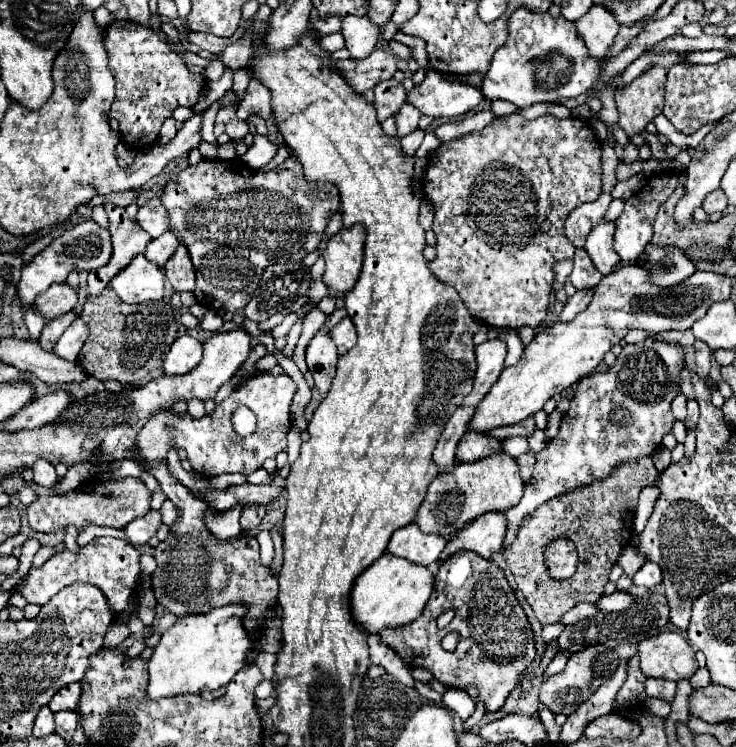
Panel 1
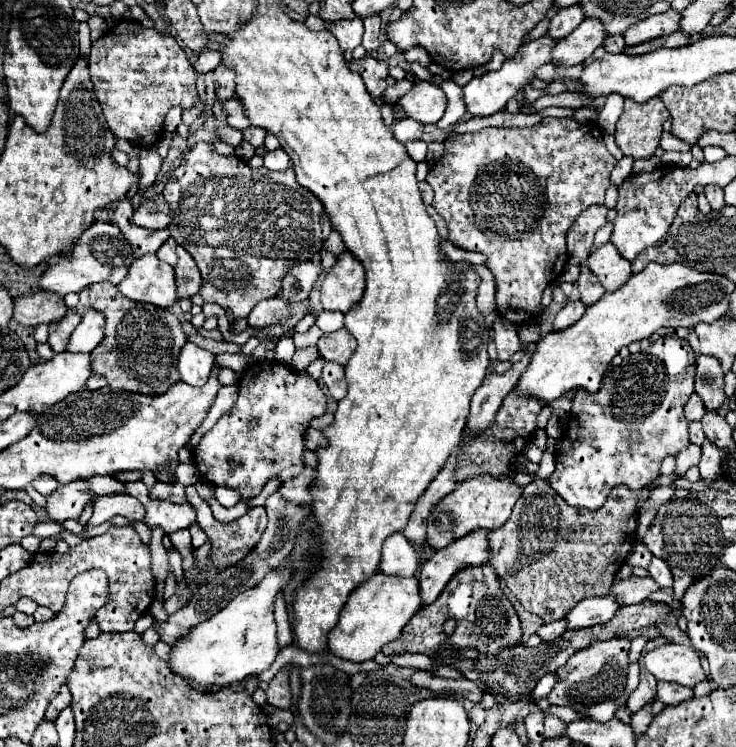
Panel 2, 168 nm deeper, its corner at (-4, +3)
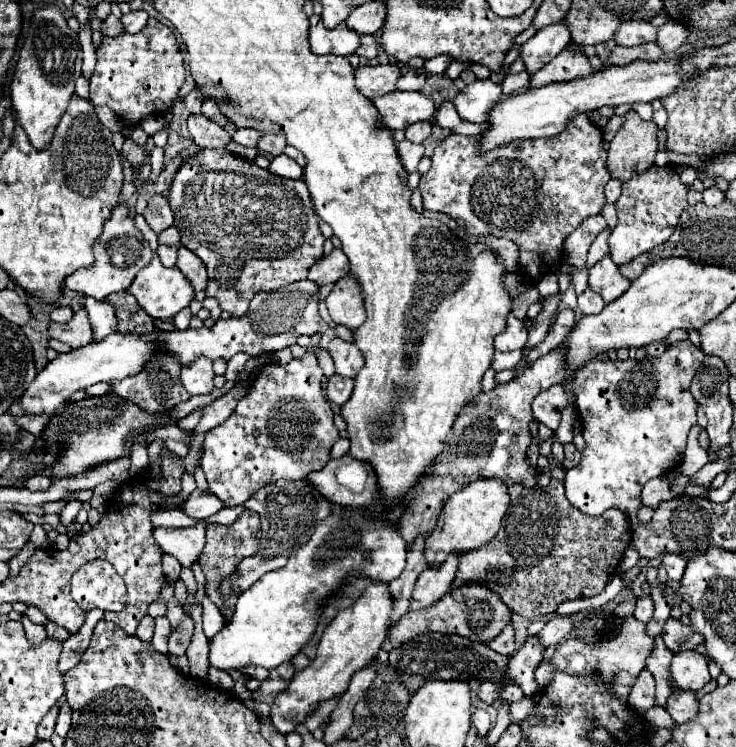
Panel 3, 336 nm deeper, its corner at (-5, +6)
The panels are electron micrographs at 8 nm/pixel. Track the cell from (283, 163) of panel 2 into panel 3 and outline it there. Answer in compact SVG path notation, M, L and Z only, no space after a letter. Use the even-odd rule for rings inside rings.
M276 156L272 162L270 162L270 168L268 168L272 174L276 176L282 176L282 178L292 178L292 180L300 180L304 176L304 168L298 166L292 158L288 156Z

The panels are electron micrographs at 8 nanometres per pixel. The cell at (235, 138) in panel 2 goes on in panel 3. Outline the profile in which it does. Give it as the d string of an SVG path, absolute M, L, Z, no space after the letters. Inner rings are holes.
M202 114L188 116L188 132L200 148L226 148L230 142L228 132L218 124L210 124Z

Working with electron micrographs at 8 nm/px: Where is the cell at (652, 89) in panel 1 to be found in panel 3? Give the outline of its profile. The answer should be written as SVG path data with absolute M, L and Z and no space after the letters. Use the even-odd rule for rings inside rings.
M636 112L626 114L624 126L616 132L608 148L606 168L610 178L628 182L634 174L646 172L654 166L658 152L658 126L642 120Z

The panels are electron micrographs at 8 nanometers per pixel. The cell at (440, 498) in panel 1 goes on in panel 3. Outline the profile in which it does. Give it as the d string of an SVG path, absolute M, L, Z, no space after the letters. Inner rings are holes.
M482 478L458 490L458 494L454 494L450 502L446 502L446 506L442 508L442 514L438 516L438 530L434 530L430 538L426 538L426 548L424 548L426 564L430 568L438 568L446 562L448 554L466 554L482 548L500 530L508 504L510 504L508 488L504 482L498 482L496 478L486 478L486 480Z

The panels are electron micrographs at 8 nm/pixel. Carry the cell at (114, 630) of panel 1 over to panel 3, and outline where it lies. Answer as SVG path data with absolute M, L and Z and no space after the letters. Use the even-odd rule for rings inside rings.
M90 610L90 612L86 614L86 622L84 622L82 630L80 630L78 634L72 634L70 640L64 642L64 648L62 648L62 654L60 654L60 660L58 660L58 670L60 670L60 674L72 670L72 668L80 662L84 650L86 650L88 644L90 644L92 630L94 630L96 622L102 620L102 616L104 616L102 610Z

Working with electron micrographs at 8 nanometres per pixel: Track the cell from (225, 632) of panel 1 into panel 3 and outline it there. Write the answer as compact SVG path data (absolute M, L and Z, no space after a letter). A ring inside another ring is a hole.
M356 508L350 512L332 512L328 518L318 522L310 540L288 558L288 564L284 568L264 574L258 582L254 582L254 586L250 586L250 590L244 590L238 596L232 620L220 630L220 634L214 636L210 644L210 664L220 670L242 668L248 664L270 670L286 660L292 660L302 650L302 646L310 642L312 634L316 632L322 606L334 592L340 590L342 584L348 584L348 580L354 576L366 576L370 580L382 578L382 582L392 582L402 574L404 564L406 544L402 542L402 536L394 526L388 526L380 520L368 522Z

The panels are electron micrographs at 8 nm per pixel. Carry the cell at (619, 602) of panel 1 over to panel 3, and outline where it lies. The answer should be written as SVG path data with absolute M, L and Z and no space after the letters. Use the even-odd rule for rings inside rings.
M554 616L540 630L538 642L540 642L540 646L544 646L544 650L548 650L550 646L556 646L556 644L564 642L568 638L568 634L570 634L572 628L574 628L572 616Z

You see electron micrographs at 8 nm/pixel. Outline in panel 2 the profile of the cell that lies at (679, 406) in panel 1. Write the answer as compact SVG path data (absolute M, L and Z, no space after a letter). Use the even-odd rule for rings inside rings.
M693 393L691 401L685 405L685 417L689 421L695 421L695 419L703 417L703 401L697 397L697 393Z

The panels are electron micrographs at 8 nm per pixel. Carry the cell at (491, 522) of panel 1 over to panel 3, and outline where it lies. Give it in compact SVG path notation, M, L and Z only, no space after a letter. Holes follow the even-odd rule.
M448 558L438 570L430 570L430 568L424 570L416 580L416 586L410 598L410 610L422 610L438 602L438 598L442 598L450 590L456 570L458 570L456 558Z

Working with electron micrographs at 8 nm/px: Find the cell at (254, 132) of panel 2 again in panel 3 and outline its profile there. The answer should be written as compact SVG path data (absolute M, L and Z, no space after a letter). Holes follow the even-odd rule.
M264 134L258 144L258 150L262 154L280 156L280 154L284 154L284 146L286 146L286 138L282 134Z

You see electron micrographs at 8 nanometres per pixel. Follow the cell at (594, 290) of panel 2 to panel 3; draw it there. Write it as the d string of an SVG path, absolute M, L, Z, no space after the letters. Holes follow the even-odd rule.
M590 288L578 296L578 308L582 310L582 314L598 314L604 308L604 300L600 294L592 292Z

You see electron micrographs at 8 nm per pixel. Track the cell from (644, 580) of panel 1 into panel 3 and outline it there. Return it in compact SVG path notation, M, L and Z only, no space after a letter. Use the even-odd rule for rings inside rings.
M666 554L664 560L662 560L662 564L664 564L670 580L680 580L682 578L686 562L688 562L688 558L684 558L680 554Z

